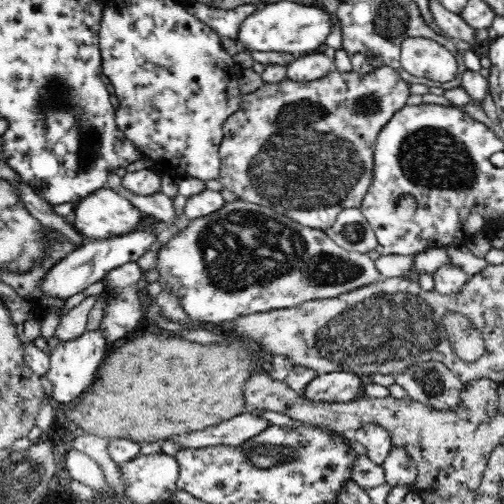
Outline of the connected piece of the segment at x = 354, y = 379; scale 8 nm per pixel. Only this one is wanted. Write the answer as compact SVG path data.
M330 372L317 375L300 393L314 402L350 402L362 393L366 378L350 372Z

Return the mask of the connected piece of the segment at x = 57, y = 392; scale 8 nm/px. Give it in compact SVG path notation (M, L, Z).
M102 324L96 331L86 330L84 334L75 340L63 342L52 354L49 354L50 368L48 380L53 385L53 397L60 402L70 402L87 390L96 379L96 370L102 364L102 358L106 356L108 341L104 337Z

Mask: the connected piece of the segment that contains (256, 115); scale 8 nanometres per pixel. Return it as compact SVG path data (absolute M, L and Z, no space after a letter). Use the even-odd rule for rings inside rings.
M381 66L368 74L359 74L353 70L350 72L340 72L330 70L322 78L310 82L303 80L290 80L286 77L280 82L264 82L255 91L243 95L243 100L239 110L231 114L223 126L223 139L219 148L221 158L221 169L219 181L223 186L234 192L241 201L254 203L263 207L271 207L276 212L290 217L292 220L314 228L330 228L338 213L345 208L360 208L362 198L364 198L373 176L373 150L375 140L378 138L382 127L400 110L406 108L410 98L410 84L407 83L397 70L391 66Z

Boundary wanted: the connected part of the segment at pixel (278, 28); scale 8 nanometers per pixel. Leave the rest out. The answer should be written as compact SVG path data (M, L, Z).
M279 1L262 5L240 25L237 38L250 50L258 52L285 52L286 54L306 55L314 53L326 42L332 32L333 14L321 3L300 4L292 1Z

